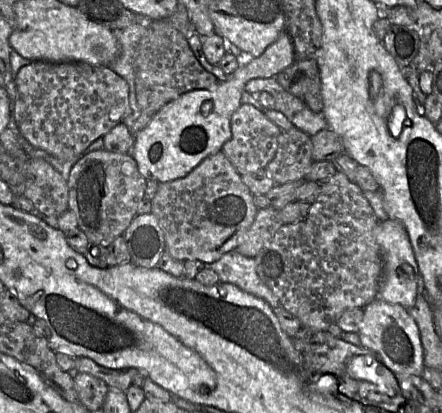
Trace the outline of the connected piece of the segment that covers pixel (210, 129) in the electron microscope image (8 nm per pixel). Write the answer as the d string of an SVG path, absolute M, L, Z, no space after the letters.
M285 31L265 52L247 65L239 66L226 81L213 89L192 90L167 103L150 123L134 135L131 156L146 180L164 183L183 178L205 158L222 150L231 138L231 118L242 104L241 97L248 81L276 77L296 60L291 37Z

